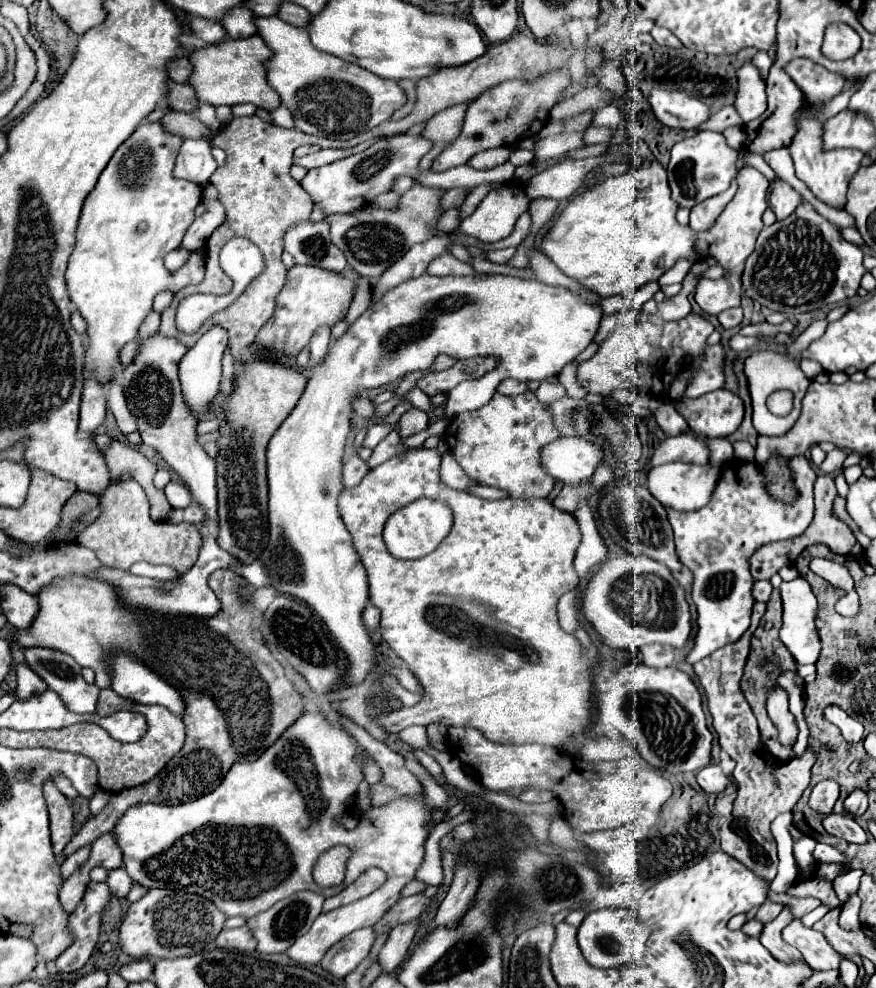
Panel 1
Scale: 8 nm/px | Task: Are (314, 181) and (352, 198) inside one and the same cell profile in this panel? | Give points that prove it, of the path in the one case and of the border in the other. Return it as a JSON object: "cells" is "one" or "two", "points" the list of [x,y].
{"cells":"one","points":[[333,183]]}

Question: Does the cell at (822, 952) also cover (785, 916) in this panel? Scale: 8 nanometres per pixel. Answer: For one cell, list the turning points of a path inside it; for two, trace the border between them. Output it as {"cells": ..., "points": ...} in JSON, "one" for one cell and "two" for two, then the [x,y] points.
{"cells":"two","points":[[795,918],[795,921],[792,921],[783,930],[782,935],[787,943],[801,951],[805,962]]}

